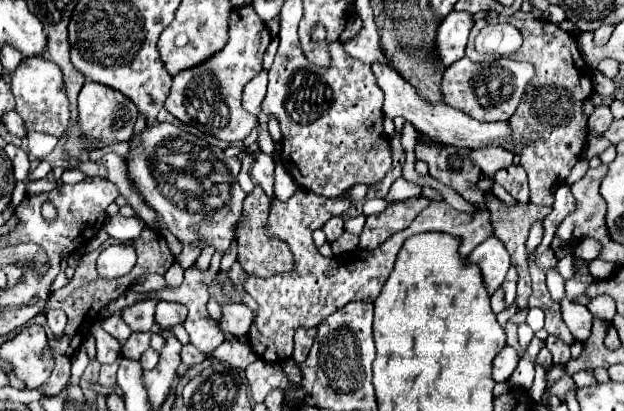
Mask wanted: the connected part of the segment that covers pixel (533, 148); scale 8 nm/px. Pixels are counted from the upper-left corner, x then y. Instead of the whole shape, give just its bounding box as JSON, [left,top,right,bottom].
[466,16,594,206]

